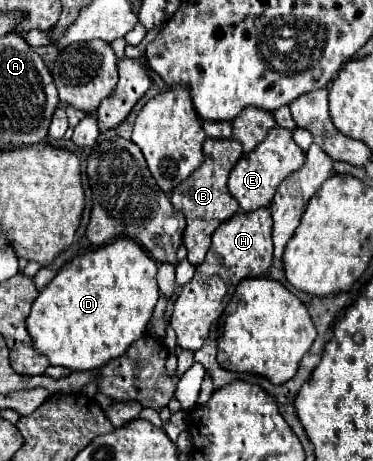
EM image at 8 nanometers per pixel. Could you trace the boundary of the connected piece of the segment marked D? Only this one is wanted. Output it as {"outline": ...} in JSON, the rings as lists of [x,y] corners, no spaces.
{"outline":[[[118,238],[106,246],[88,250],[82,256],[66,262],[50,284],[38,294],[26,320],[26,330],[32,338],[34,350],[44,354],[50,364],[64,366],[70,370],[96,370],[106,362],[122,356],[126,348],[136,342],[152,316],[152,310],[160,298],[156,284],[156,262],[154,258],[134,240]]]}

